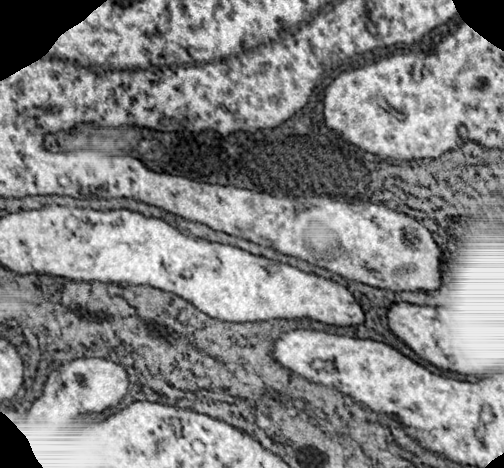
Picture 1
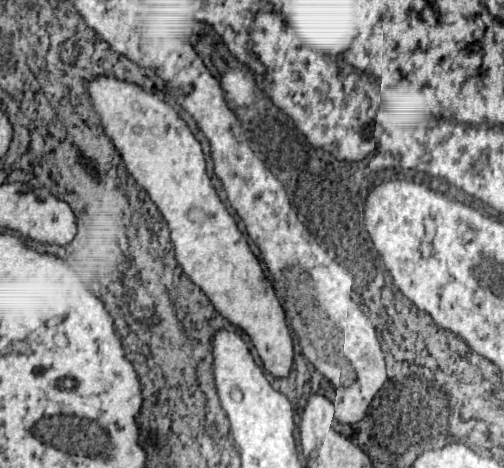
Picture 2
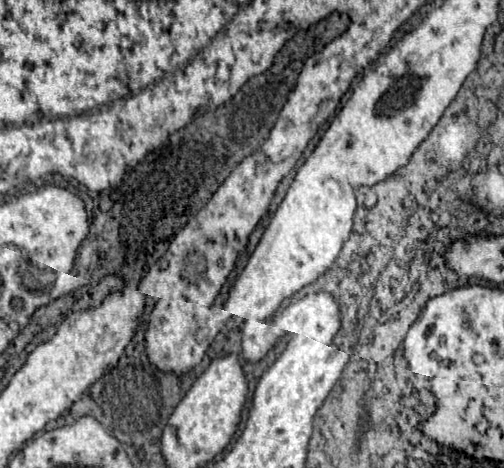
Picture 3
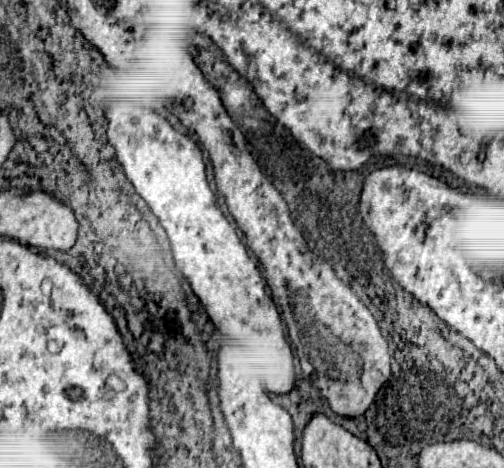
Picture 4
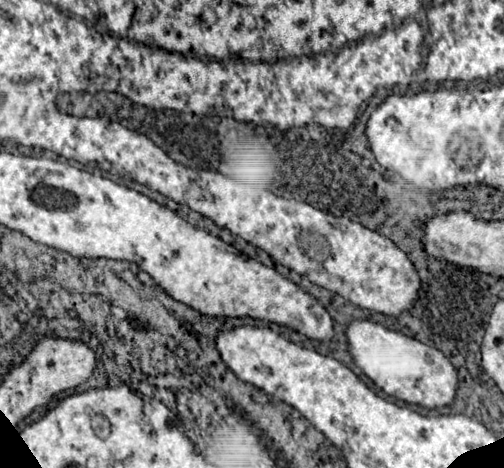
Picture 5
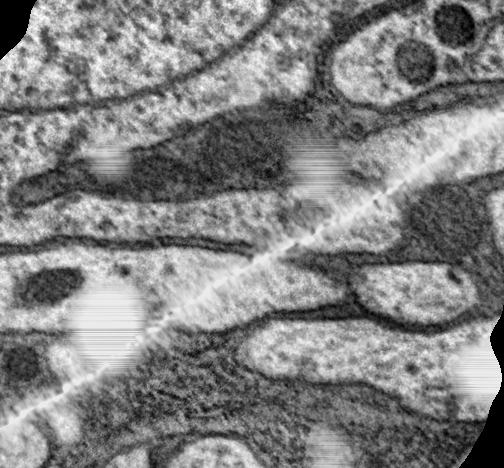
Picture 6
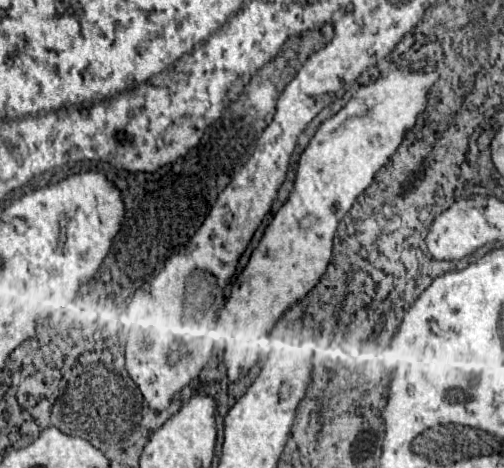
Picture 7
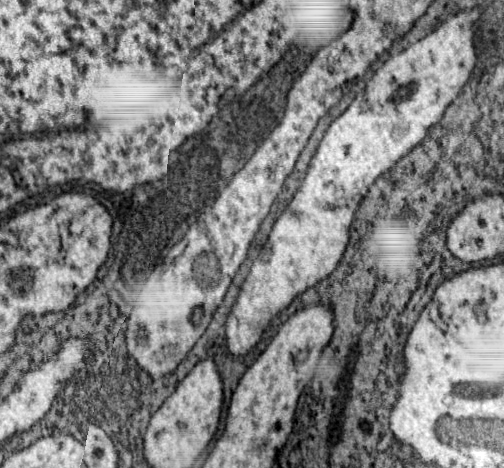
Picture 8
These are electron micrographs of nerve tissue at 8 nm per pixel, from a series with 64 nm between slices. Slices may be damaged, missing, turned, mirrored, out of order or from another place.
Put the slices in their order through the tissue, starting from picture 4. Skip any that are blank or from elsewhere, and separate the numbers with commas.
4, 2, 7, 1, 8, 5, 3, 6

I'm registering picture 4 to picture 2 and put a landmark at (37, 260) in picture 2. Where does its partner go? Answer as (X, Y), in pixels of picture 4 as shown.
(35, 270)

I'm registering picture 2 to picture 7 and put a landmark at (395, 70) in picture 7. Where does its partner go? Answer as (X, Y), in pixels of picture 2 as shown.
(103, 61)

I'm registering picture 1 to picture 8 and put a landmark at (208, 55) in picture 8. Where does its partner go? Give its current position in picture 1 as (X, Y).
(172, 79)

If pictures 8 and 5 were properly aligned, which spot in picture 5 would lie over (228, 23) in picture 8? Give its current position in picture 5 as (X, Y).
(174, 48)

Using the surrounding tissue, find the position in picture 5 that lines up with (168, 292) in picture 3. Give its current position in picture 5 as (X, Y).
(345, 251)

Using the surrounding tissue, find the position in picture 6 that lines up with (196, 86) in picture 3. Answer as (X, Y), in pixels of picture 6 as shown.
(163, 112)

